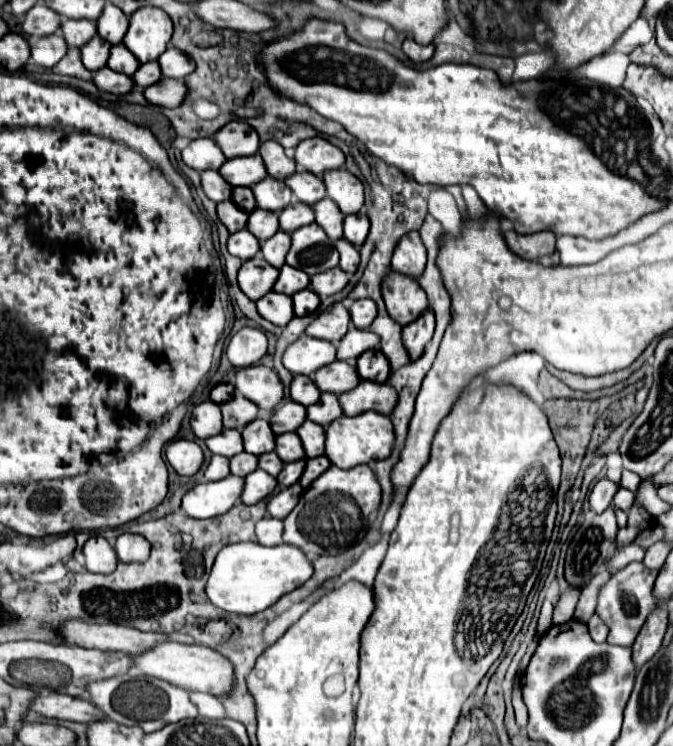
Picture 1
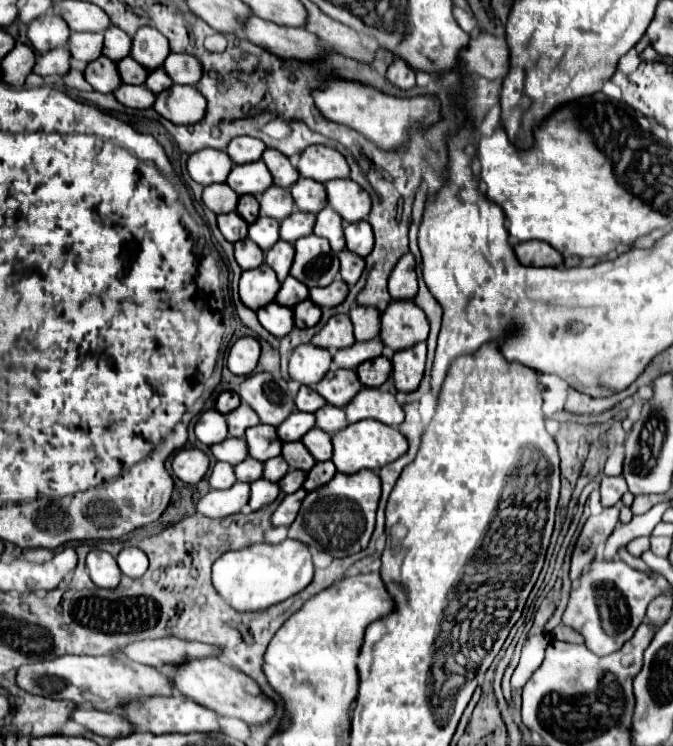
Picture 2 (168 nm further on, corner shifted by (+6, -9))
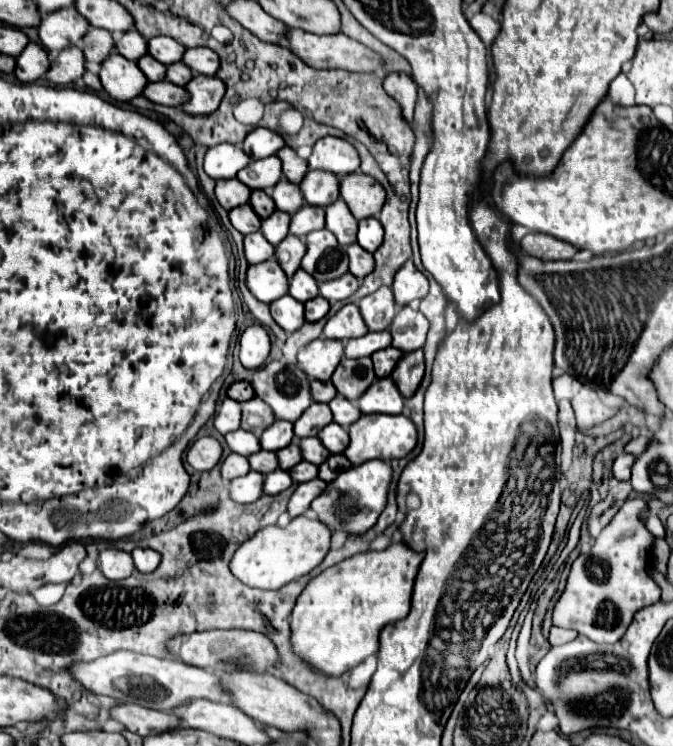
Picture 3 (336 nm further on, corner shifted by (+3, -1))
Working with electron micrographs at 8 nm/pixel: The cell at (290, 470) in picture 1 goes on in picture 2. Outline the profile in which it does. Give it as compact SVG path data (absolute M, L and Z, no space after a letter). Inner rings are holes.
M288 470L288 474L278 482L278 486L284 494L292 494L302 488L304 476L306 476L306 472L302 472L302 470Z

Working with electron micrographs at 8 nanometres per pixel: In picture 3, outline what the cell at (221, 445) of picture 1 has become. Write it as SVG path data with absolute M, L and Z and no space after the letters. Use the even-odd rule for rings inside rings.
M235 430L231 434L225 436L231 452L237 452L241 456L251 456L255 452L261 450L261 444L259 444L259 438L253 434L253 432L247 432L247 430Z

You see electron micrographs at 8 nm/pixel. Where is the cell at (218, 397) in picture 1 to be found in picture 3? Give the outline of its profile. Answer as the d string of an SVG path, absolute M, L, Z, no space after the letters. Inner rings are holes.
M235 382L235 384L231 384L227 394L229 394L229 398L233 398L237 402L245 402L245 400L251 400L255 396L255 390L249 382Z

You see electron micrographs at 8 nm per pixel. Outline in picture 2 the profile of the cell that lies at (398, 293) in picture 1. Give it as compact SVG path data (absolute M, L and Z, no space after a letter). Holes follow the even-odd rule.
M394 300L382 314L380 338L390 350L404 350L428 338L428 318L412 300Z

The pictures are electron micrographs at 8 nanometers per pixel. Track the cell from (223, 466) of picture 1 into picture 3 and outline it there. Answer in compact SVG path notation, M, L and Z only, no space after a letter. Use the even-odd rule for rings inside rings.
M229 454L221 464L221 474L225 480L233 480L245 476L249 472L249 460L241 454Z

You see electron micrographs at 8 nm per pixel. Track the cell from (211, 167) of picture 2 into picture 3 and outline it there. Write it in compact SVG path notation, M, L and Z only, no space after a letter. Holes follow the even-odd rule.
M219 144L209 148L205 156L205 172L219 180L219 178L235 178L239 170L243 170L251 162L251 156L243 152L243 148L235 144Z

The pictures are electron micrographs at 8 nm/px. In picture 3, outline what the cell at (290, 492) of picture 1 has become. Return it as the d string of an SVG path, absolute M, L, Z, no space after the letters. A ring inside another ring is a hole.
M315 478L311 482L303 482L297 486L297 490L293 492L291 500L289 500L289 514L295 518L295 516L301 516L309 510L311 502L325 490L327 482L323 482L321 478Z

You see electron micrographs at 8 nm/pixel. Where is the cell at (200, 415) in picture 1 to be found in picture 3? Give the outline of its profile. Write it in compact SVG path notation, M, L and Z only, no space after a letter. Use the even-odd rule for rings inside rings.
M225 398L215 416L215 428L221 434L229 434L239 428L239 420L241 420L241 404L231 398Z

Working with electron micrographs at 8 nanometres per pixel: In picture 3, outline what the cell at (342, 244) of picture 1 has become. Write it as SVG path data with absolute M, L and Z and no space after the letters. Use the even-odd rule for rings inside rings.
M351 244L349 250L349 272L353 276L357 276L359 280L363 280L367 274L371 274L375 270L375 260L373 260L373 254L363 250L359 244Z

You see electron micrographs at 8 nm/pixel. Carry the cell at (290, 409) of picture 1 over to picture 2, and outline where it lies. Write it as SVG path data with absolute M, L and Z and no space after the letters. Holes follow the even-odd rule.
M292 412L278 428L278 436L282 442L294 442L300 440L310 428L314 428L314 414L304 414L304 412Z

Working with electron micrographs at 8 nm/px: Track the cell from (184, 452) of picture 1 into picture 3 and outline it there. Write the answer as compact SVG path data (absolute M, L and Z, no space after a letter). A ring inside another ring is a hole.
M205 436L205 438L199 438L187 452L187 462L199 470L199 472L205 472L205 470L211 470L223 456L223 448L219 444L219 440L211 438L211 436Z

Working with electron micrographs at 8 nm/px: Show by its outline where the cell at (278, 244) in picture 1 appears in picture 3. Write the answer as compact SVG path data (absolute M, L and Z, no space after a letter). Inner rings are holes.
M289 234L281 244L277 244L275 256L277 256L281 268L285 270L285 274L287 274L289 278L299 270L301 258L305 256L305 252L307 252L305 242L303 242L301 238L293 236L293 234Z

